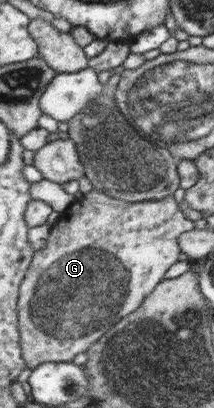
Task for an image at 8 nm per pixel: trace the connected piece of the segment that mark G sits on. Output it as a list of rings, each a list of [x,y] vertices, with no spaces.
[[[96,189],[90,190],[74,201],[70,208],[60,216],[54,223],[48,245],[35,252],[35,257],[31,263],[31,269],[28,270],[27,277],[24,278],[23,286],[19,296],[19,328],[21,329],[20,344],[23,349],[23,359],[27,361],[27,368],[37,369],[44,363],[71,362],[79,353],[88,351],[88,347],[96,346],[96,342],[102,341],[112,327],[116,329],[120,321],[124,321],[128,315],[134,314],[143,305],[148,295],[151,295],[162,283],[166,271],[180,261],[181,247],[179,245],[180,235],[184,232],[194,230],[194,220],[188,219],[182,211],[180,205],[176,203],[173,195],[164,197],[160,200],[148,200],[138,203],[130,203],[122,199],[114,199],[106,193]]]

